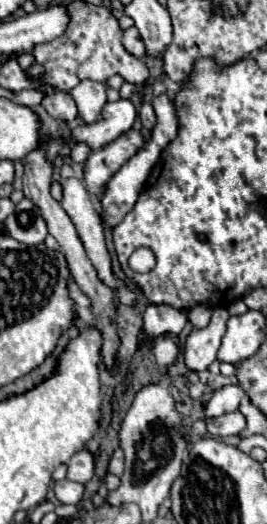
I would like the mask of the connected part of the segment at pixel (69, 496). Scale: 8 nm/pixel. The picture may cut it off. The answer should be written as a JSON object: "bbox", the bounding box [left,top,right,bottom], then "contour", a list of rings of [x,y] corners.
{"bbox":[55,479,83,505],"contour":[[[63,479],[63,481],[55,481],[55,495],[57,495],[57,499],[61,501],[61,503],[73,503],[73,505],[77,505],[79,501],[81,501],[81,497],[83,497],[83,485],[81,483],[73,483],[73,481],[67,481],[67,479]]]}

